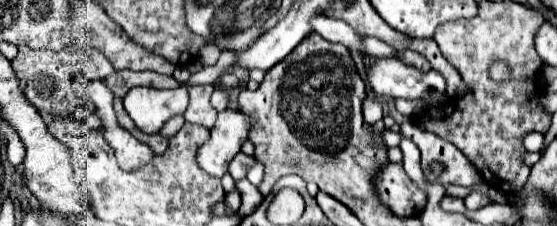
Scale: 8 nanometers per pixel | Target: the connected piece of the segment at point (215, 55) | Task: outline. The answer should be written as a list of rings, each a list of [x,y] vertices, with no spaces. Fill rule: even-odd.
[[[207,45],[207,47],[201,49],[199,59],[201,59],[203,65],[215,65],[217,59],[219,59],[219,49],[215,45]]]

